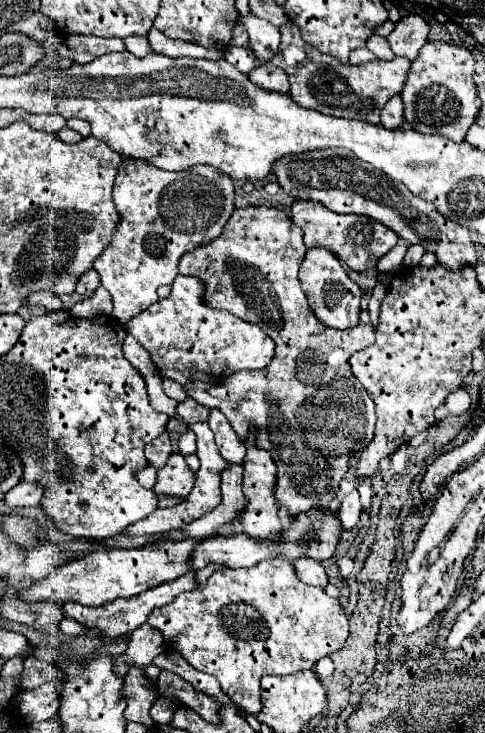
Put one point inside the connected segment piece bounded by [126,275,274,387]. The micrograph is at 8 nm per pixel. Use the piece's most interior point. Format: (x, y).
(188, 342)

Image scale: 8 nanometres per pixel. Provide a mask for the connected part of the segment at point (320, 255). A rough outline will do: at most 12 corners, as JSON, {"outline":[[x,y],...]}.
{"outline":[[326,247],[300,263],[314,315],[330,327],[360,321],[360,287]]}

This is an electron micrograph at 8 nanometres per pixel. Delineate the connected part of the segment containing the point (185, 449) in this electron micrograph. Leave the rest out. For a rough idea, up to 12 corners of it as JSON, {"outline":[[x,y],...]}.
{"outline":[[188,429],[178,440],[180,453],[192,455],[197,447],[194,433]]}

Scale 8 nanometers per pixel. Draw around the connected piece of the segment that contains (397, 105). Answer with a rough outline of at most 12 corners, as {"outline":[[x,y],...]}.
{"outline":[[392,97],[382,109],[382,125],[400,129],[404,105],[400,97]]}

